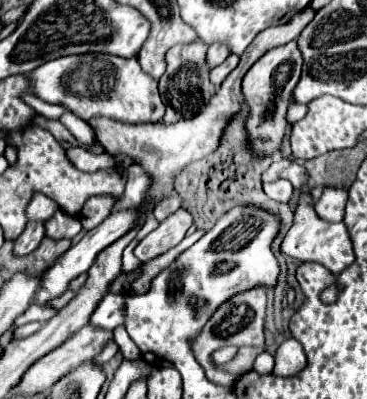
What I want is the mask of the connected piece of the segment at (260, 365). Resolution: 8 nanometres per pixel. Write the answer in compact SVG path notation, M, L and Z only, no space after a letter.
M265 351L265 353L261 353L261 355L257 356L254 361L253 369L259 374L267 374L273 371L273 365L275 365L273 355Z

